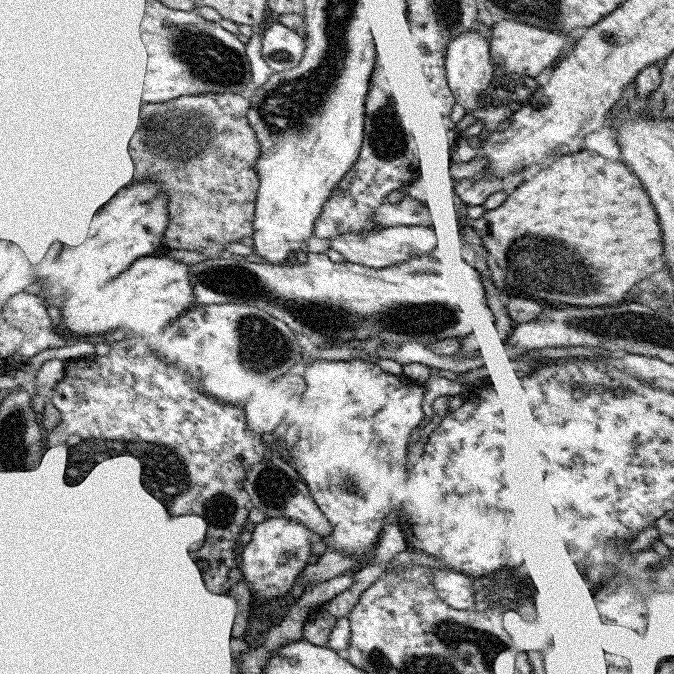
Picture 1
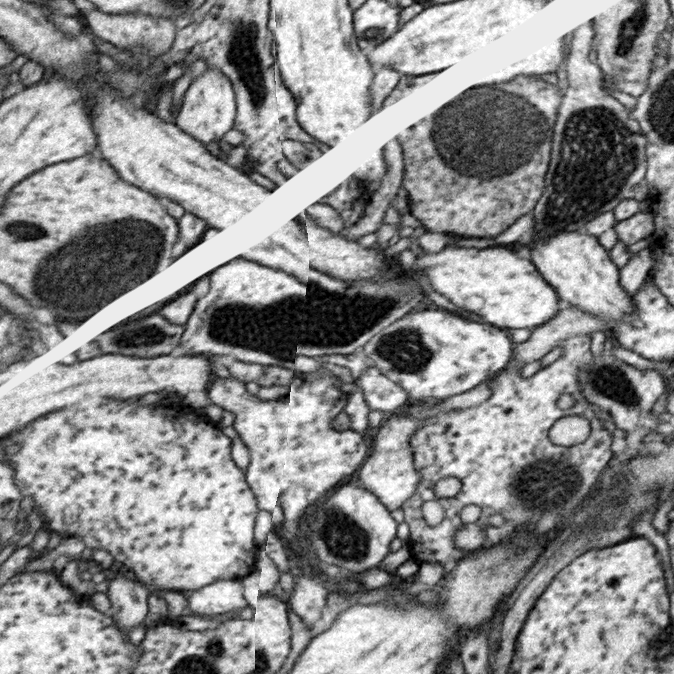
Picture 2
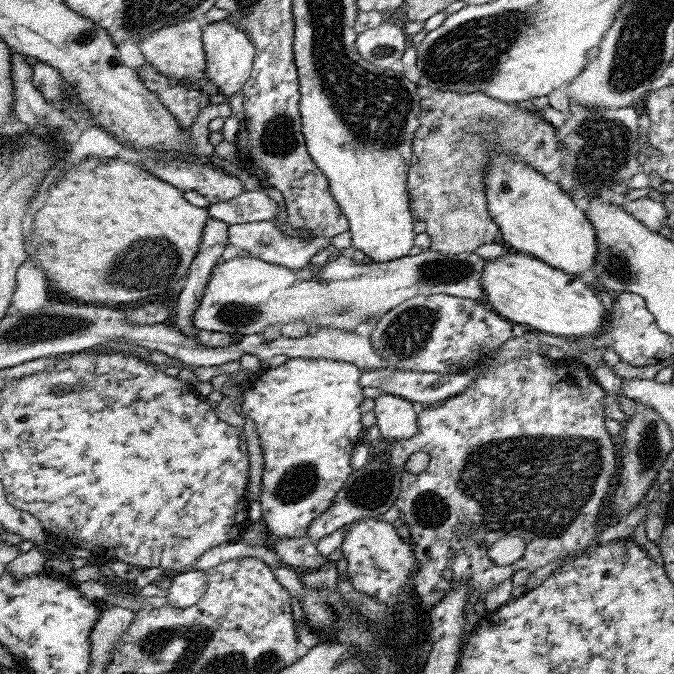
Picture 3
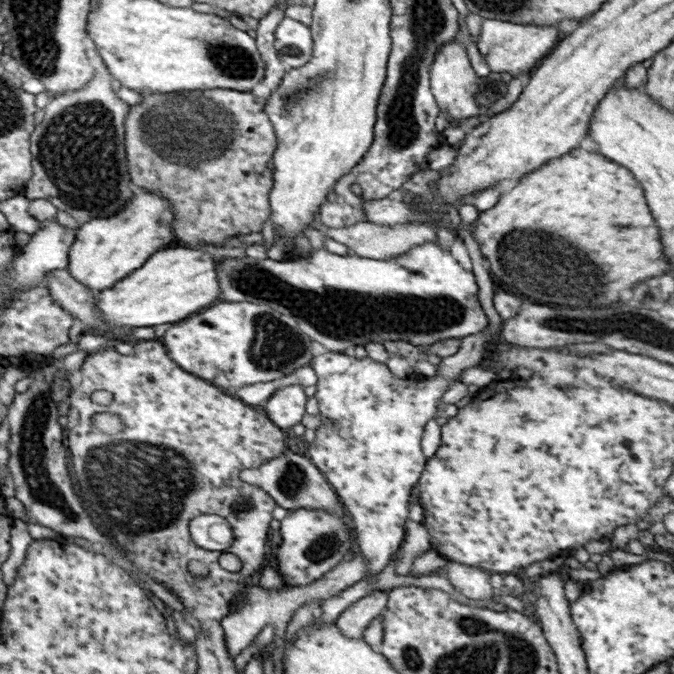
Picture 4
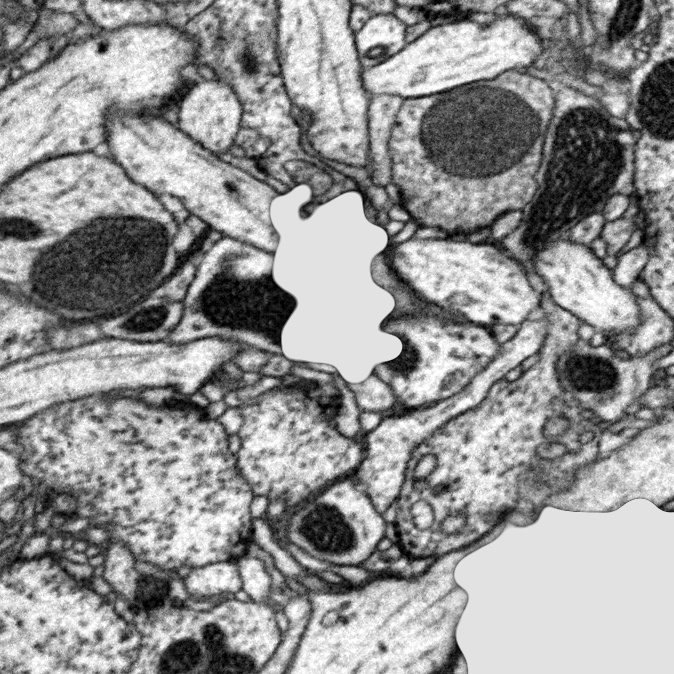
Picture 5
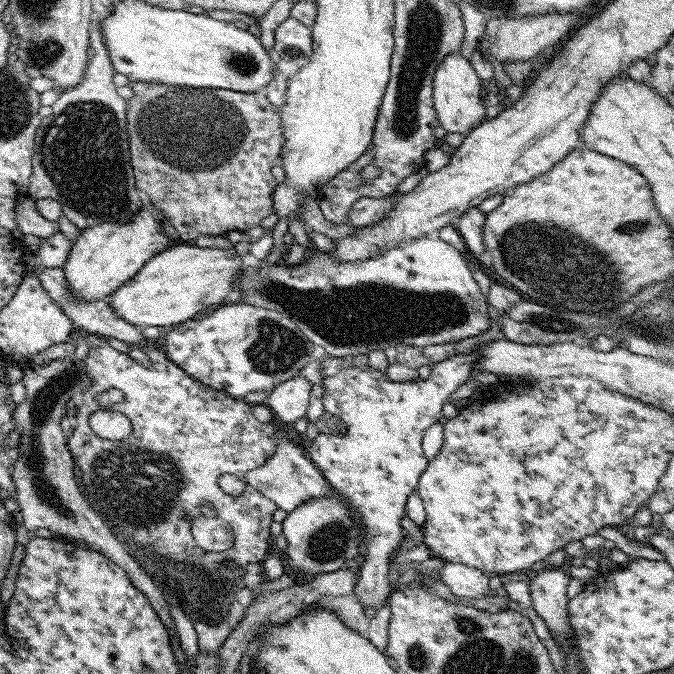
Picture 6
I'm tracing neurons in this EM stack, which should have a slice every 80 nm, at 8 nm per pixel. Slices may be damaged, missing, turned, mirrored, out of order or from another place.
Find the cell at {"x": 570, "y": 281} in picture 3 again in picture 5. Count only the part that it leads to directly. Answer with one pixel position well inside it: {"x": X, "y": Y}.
{"x": 477, "y": 280}

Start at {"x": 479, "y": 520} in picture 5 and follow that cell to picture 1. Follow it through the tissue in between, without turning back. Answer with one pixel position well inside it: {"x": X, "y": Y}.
{"x": 169, "y": 453}

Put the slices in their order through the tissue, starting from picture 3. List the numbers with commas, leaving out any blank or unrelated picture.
3, 1, 4, 6, 2, 5

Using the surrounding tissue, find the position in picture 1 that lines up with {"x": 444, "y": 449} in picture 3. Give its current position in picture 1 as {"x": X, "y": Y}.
{"x": 211, "y": 450}

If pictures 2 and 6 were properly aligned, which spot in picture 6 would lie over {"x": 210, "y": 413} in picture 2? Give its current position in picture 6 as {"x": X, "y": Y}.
{"x": 464, "y": 401}

